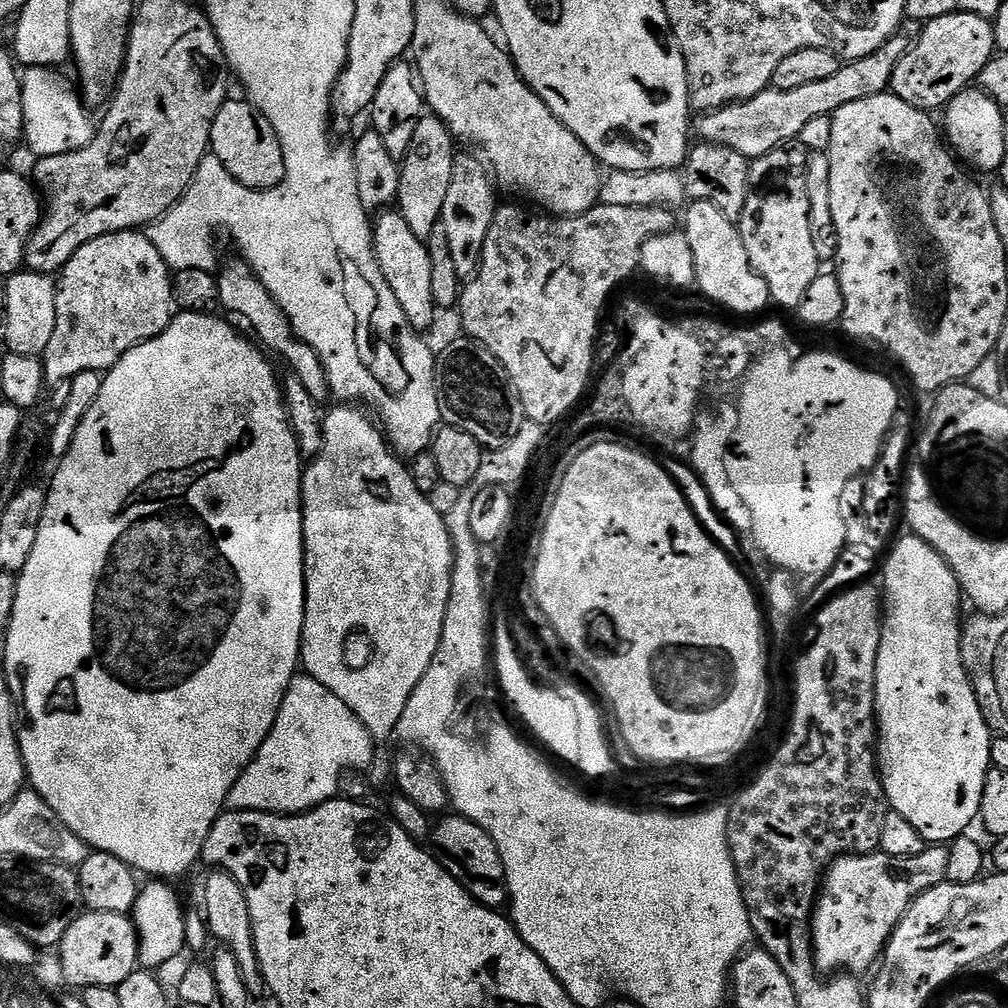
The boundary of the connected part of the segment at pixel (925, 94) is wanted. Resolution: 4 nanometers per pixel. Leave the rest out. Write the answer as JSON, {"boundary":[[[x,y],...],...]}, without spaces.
{"boundary":[[[952,12],[948,16],[939,16],[923,25],[920,37],[905,52],[904,57],[894,66],[894,74],[890,81],[891,95],[902,98],[910,106],[921,110],[943,109],[951,104],[959,92],[973,83],[972,80],[981,75],[994,55],[992,43],[992,22],[989,17],[970,14],[969,12]]]}

